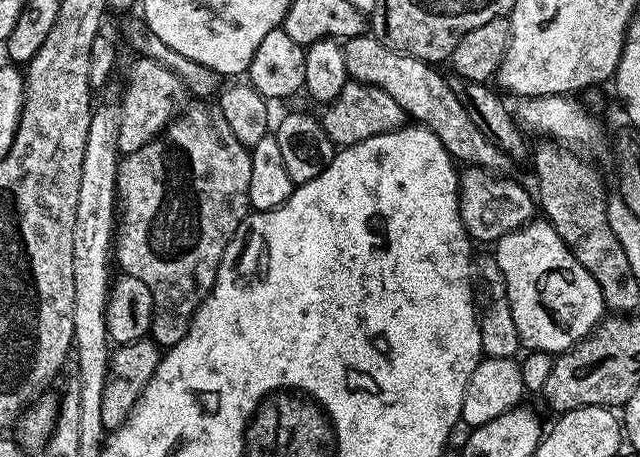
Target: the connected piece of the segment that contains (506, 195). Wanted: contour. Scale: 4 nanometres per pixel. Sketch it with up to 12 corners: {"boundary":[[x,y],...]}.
{"boundary":[[468,166],[458,209],[469,237],[490,244],[531,221],[532,192]]}

